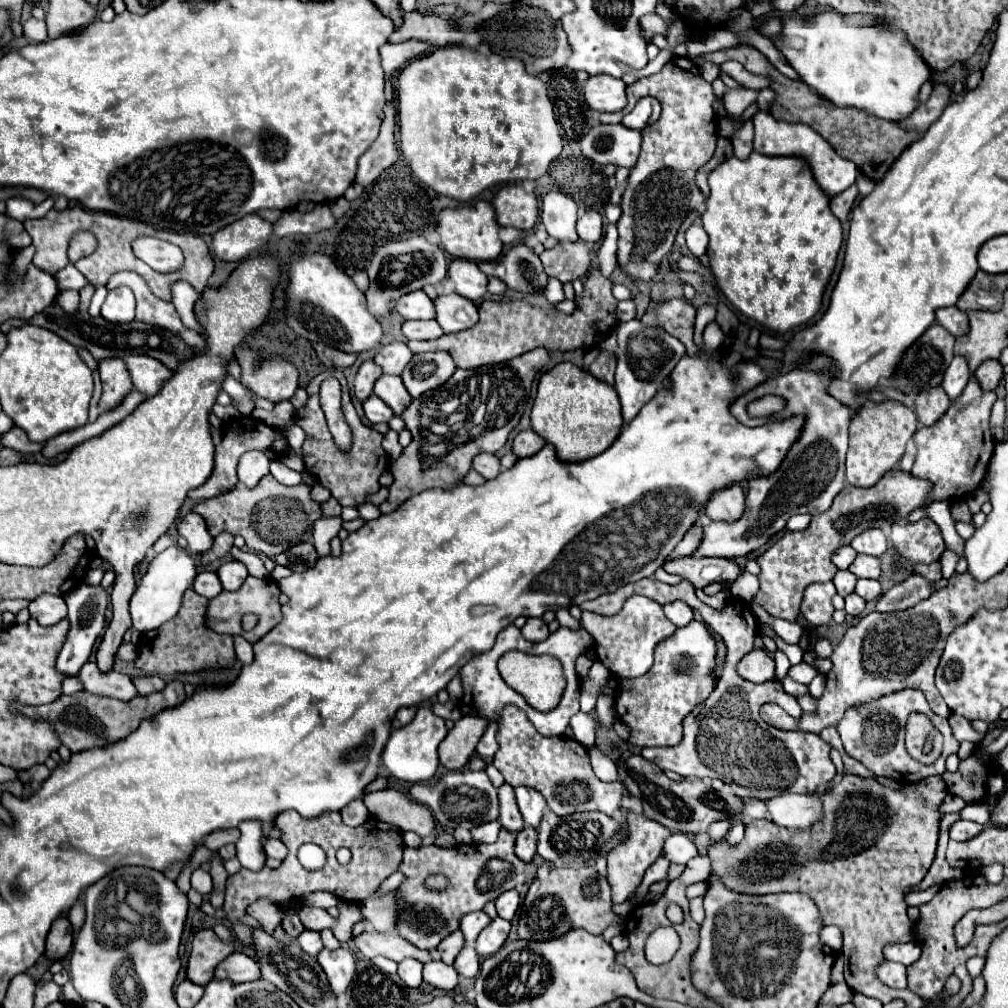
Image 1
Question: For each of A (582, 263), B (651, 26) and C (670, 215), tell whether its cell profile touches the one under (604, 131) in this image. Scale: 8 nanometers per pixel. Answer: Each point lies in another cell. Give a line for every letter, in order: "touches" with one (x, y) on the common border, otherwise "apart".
A: apart
B: apart
C: touches (639, 149)

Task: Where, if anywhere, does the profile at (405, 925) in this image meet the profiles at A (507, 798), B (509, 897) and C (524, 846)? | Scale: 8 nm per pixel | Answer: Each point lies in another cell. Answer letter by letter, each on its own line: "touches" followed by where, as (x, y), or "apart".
A: touches (508, 830)
B: touches (501, 894)
C: touches (516, 854)

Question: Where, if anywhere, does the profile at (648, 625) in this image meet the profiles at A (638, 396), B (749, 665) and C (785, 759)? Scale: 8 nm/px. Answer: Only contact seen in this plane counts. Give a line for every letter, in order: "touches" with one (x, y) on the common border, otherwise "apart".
A: apart
B: apart
C: touches (622, 605)

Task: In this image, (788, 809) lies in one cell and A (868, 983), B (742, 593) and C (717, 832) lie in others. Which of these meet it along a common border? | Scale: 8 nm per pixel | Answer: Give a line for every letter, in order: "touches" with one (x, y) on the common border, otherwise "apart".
A: touches (802, 829)
B: apart
C: apart

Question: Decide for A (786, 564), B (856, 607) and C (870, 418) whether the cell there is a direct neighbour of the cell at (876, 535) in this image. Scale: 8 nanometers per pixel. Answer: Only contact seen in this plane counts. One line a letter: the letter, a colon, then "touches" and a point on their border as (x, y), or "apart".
A: touches (866, 530)
B: apart
C: apart

